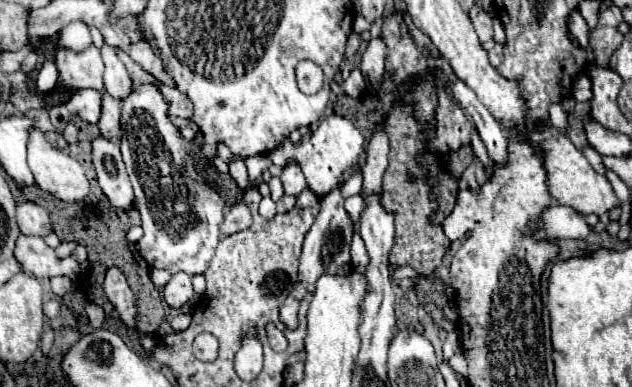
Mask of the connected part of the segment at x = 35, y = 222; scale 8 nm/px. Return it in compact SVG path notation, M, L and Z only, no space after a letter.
M22 202L22 204L18 204L16 220L18 220L18 226L20 226L22 234L44 238L44 236L48 236L52 232L48 210L44 210L36 202Z

